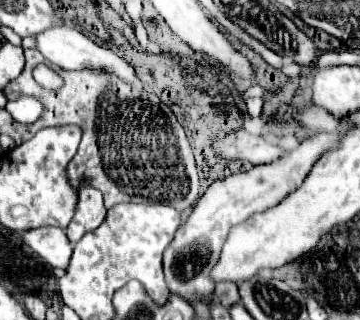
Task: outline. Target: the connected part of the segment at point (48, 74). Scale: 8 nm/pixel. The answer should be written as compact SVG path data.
M40 65L40 85L42 87L50 87L50 85L56 85L56 87L60 87L62 85L62 81L60 81L60 77L48 67L48 65Z

